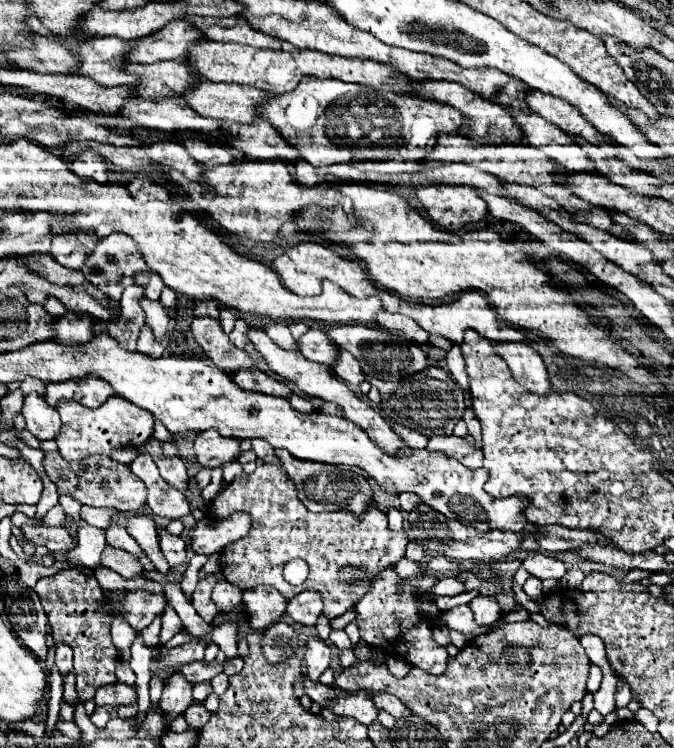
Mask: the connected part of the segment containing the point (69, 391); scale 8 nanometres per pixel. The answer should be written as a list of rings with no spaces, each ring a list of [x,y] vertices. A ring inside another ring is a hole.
[[[90,378],[90,382],[62,382],[62,386],[48,384],[46,390],[48,394],[44,400],[50,402],[50,406],[56,406],[60,400],[74,400],[86,408],[98,408],[110,396],[116,396],[106,382],[94,382],[94,378]]]

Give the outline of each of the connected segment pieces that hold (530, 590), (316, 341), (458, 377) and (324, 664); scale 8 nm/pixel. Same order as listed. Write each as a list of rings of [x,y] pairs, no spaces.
[[[530,576],[530,578],[526,580],[526,584],[524,584],[524,592],[526,592],[532,600],[534,600],[534,598],[540,598],[540,596],[542,596],[542,580]]]
[[[318,328],[308,330],[304,336],[296,340],[298,350],[306,360],[322,362],[322,364],[334,364],[338,356],[338,348],[326,338],[326,334]]]
[[[454,345],[446,355],[449,373],[456,383],[462,388],[469,387],[468,375],[465,368],[465,361],[461,353],[460,345]]]
[[[310,638],[304,646],[304,666],[306,666],[306,676],[310,680],[318,680],[320,674],[328,668],[330,664],[330,648],[320,640],[320,638]]]

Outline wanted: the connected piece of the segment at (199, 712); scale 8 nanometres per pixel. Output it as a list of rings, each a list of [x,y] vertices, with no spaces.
[[[190,704],[190,708],[186,710],[184,718],[186,718],[186,722],[188,722],[188,726],[190,726],[192,730],[200,730],[200,728],[202,728],[202,726],[208,722],[208,718],[210,718],[210,712],[208,712],[204,706]]]

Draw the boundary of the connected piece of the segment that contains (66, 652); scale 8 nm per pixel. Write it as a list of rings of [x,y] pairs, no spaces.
[[[66,642],[56,644],[56,666],[60,668],[62,676],[66,676],[72,668],[72,648]]]

